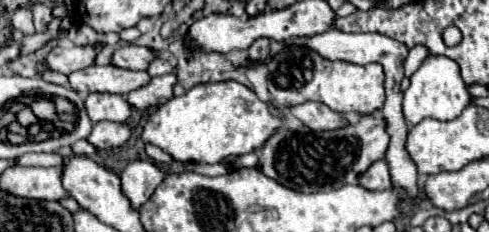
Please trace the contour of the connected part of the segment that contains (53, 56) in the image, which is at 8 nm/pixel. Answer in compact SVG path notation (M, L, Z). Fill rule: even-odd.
M101 43L97 45L57 45L49 55L47 55L47 67L59 73L73 73L85 67L91 67L97 53L101 51Z

